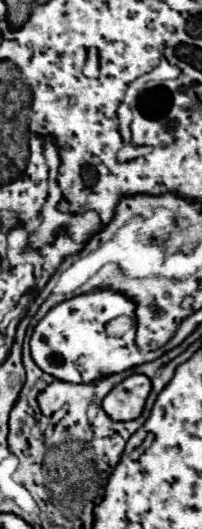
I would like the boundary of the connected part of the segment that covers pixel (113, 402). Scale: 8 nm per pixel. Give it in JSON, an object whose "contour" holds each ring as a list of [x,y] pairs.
{"contour":[[[131,375],[107,393],[101,407],[115,421],[131,421],[141,415],[149,391],[151,391],[149,377]]]}

